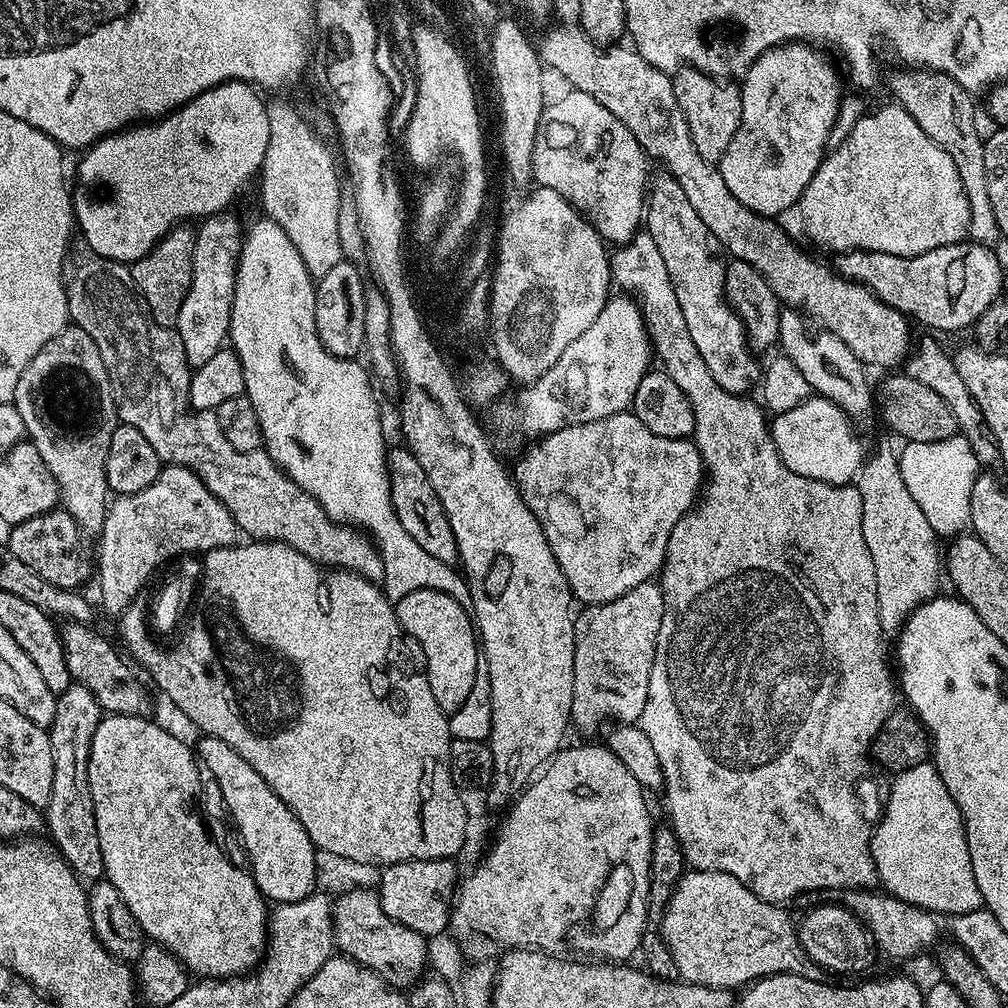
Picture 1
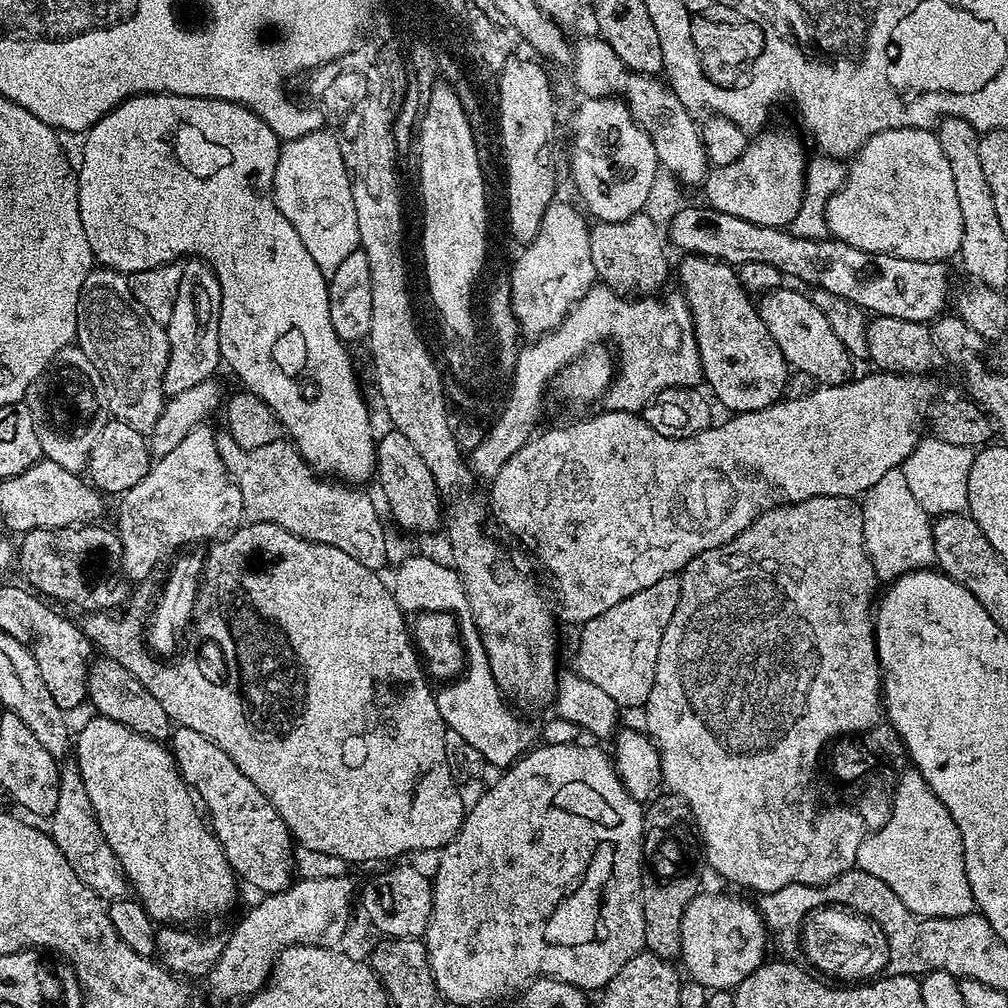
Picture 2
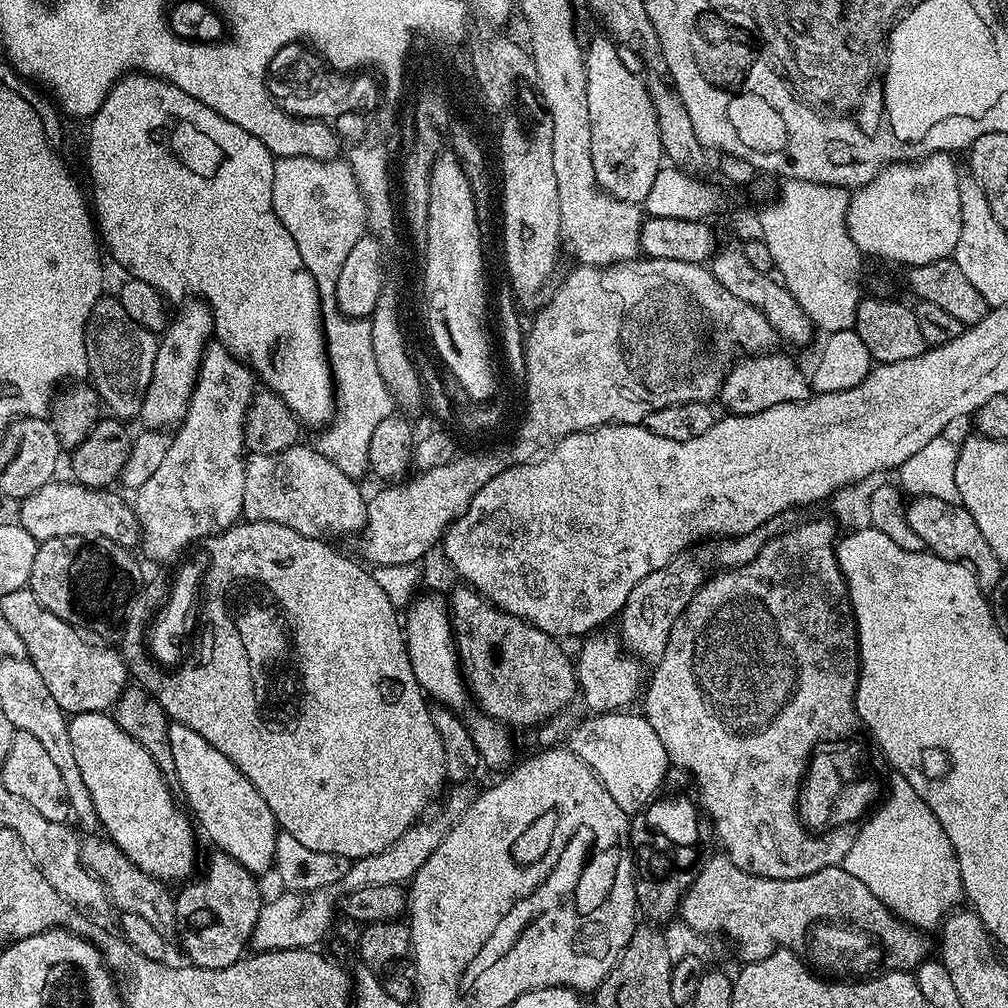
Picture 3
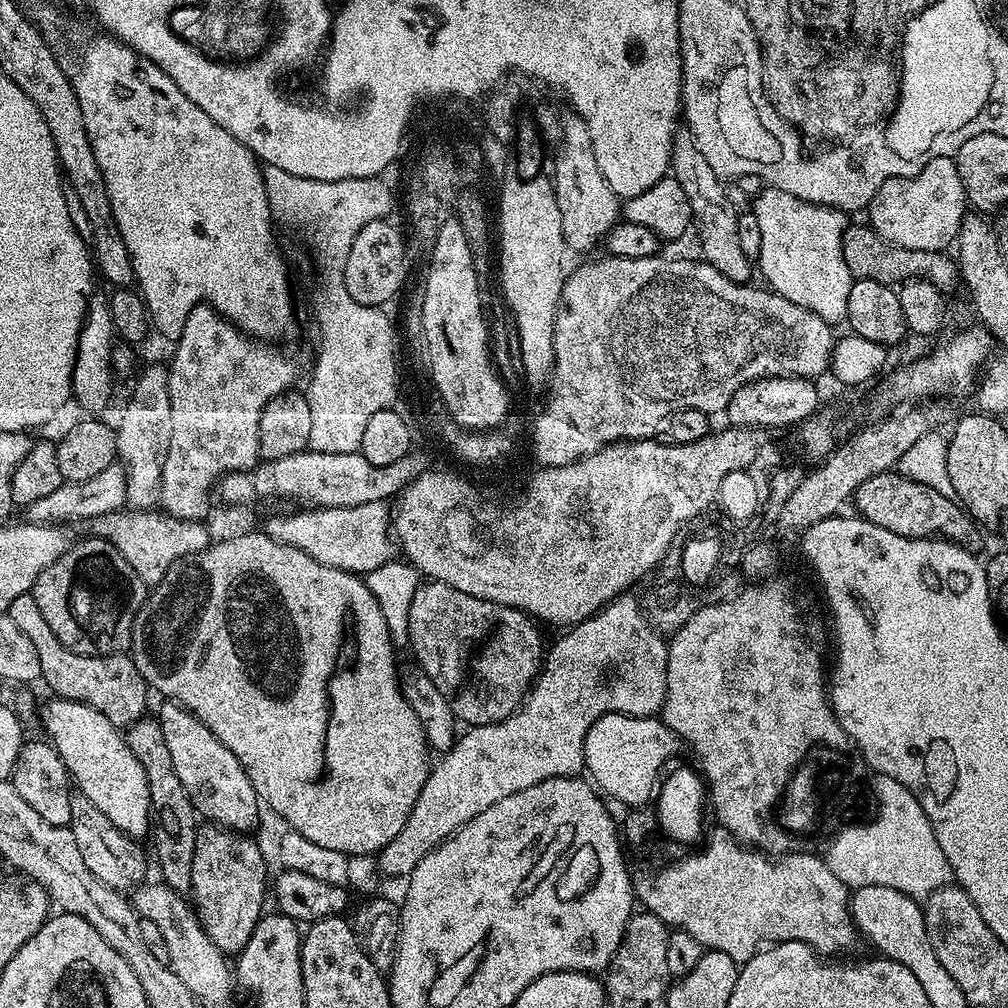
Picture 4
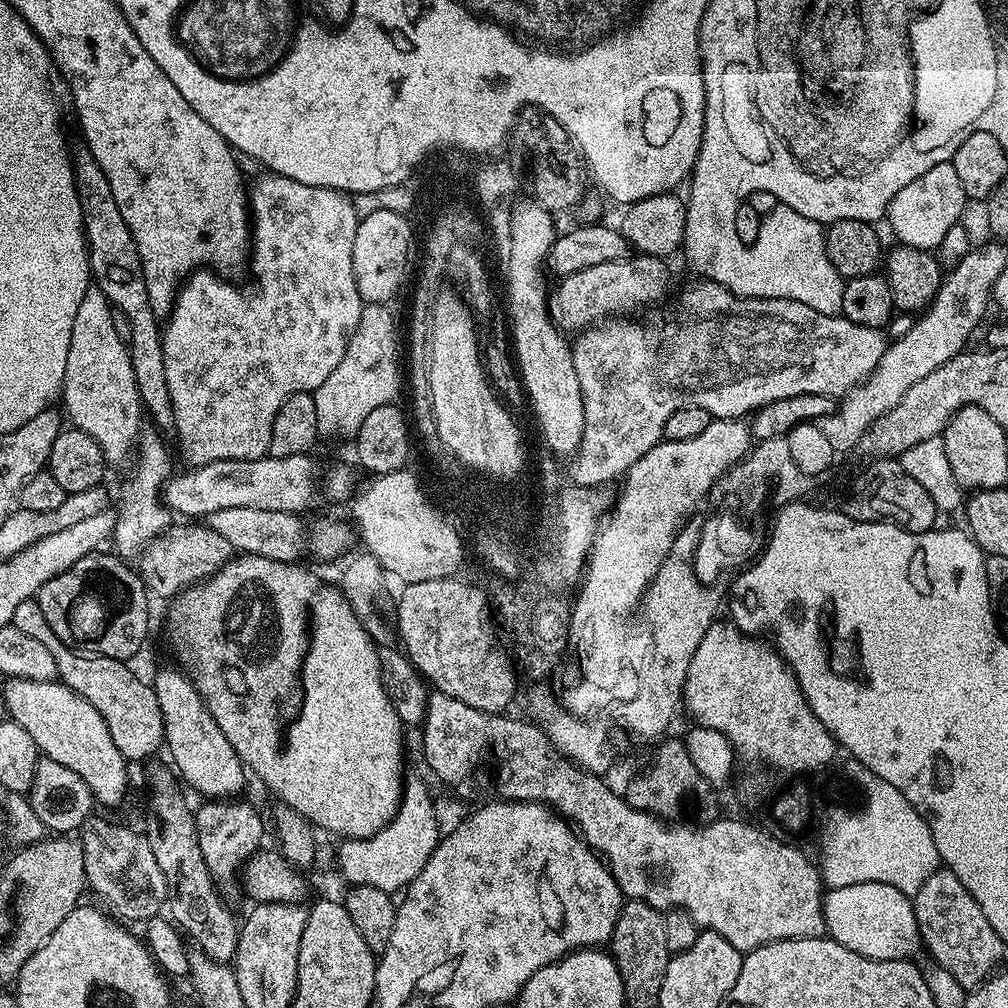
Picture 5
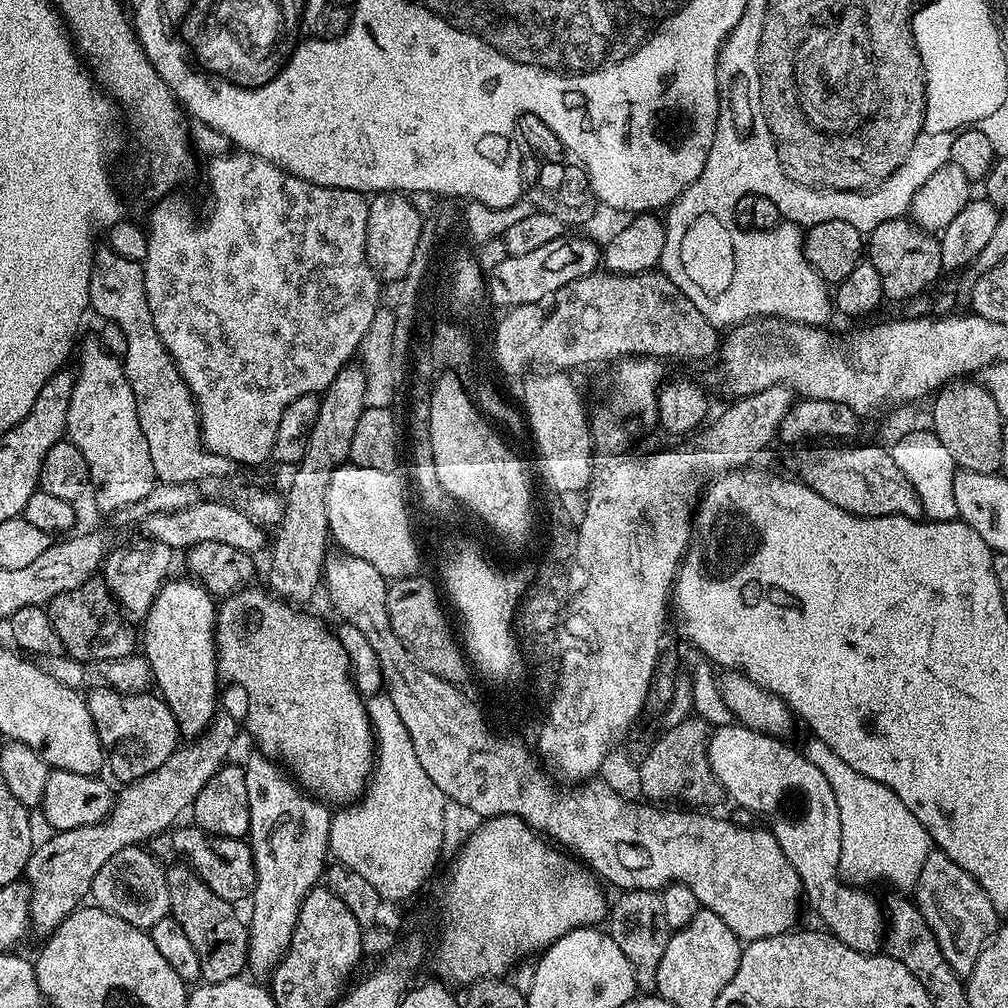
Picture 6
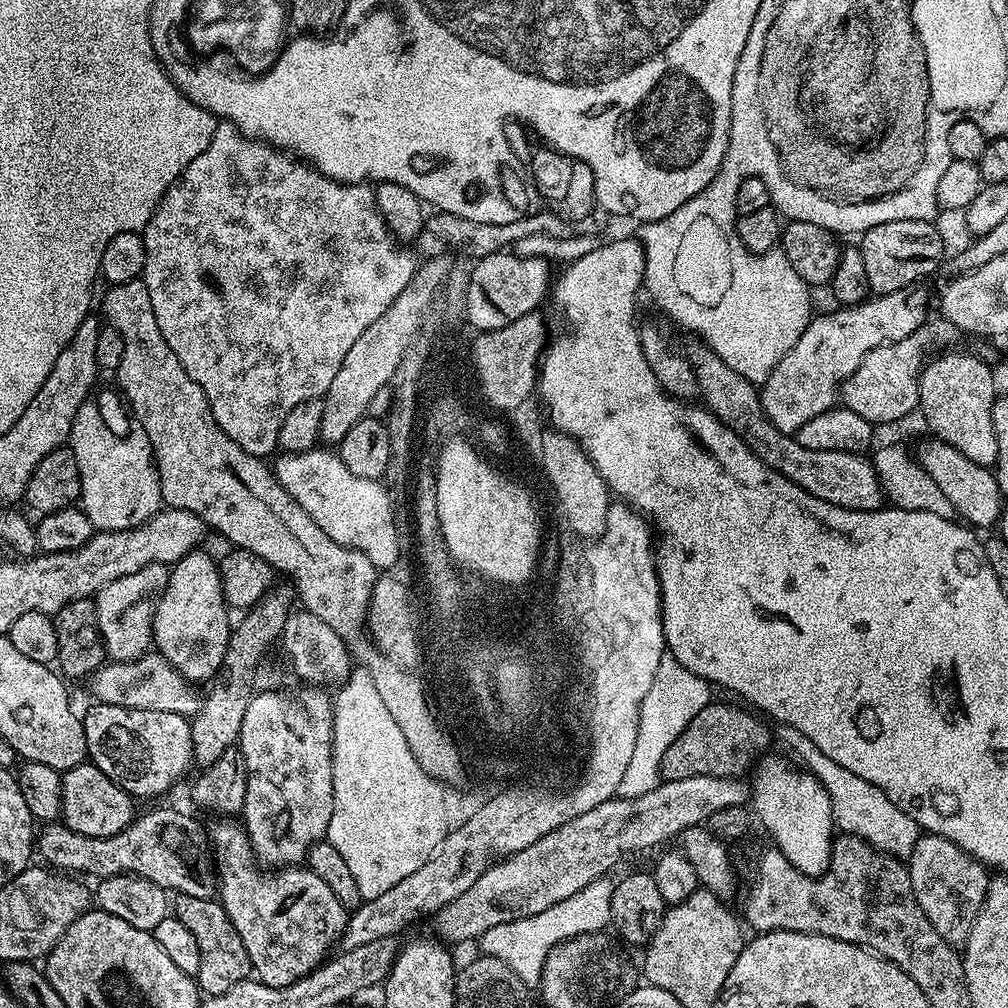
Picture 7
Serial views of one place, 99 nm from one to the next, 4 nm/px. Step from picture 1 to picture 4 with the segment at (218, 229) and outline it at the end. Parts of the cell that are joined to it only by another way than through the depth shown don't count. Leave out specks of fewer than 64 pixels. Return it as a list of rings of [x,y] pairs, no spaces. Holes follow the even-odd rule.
[[[162,363],[152,364],[136,380],[132,388],[132,397],[120,416],[120,425],[115,425],[116,454],[119,463],[123,464],[128,474],[126,494],[128,504],[136,510],[152,510],[157,507],[160,498],[160,479],[162,468],[166,466],[166,456],[170,454],[170,433],[174,431],[174,410],[170,406],[170,390],[168,389],[168,370]]]

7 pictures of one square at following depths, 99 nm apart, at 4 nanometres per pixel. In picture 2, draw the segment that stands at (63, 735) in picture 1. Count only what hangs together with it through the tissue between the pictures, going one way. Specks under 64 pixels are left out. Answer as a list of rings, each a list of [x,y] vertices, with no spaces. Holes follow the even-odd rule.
[[[68,758],[59,765],[60,781],[58,782],[58,806],[54,806],[50,817],[50,835],[52,841],[62,850],[66,862],[70,862],[70,870],[90,886],[106,902],[127,897],[130,885],[114,850],[110,850],[110,842],[102,834],[100,824],[94,814],[94,806],[90,802],[90,794],[86,794],[86,786],[82,782],[80,768],[75,759]]]

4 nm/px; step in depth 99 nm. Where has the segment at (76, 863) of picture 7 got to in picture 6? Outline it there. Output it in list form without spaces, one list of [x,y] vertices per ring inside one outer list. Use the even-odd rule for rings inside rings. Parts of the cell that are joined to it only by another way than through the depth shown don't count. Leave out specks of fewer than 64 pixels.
[[[195,826],[180,827],[173,827],[156,837],[155,855],[160,858],[183,858],[192,871],[199,874],[202,882],[206,882],[206,886],[210,886],[210,890],[218,894],[218,898],[226,898],[233,902],[247,901],[256,888],[256,867],[252,861],[251,843],[247,839],[235,836],[214,836],[211,832]]]

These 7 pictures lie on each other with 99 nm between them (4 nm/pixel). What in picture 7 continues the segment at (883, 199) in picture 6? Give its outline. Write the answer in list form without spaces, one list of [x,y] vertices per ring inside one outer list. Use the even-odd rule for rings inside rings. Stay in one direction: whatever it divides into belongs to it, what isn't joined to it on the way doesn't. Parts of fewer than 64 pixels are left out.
[[[937,113],[930,114],[927,126],[930,131],[926,136],[926,146],[922,146],[922,154],[920,154],[920,170],[916,174],[916,178],[912,180],[912,184],[892,196],[886,198],[882,202],[876,204],[868,204],[868,206],[836,206],[828,200],[818,198],[812,192],[800,190],[802,192],[802,208],[810,214],[810,218],[798,218],[798,222],[814,222],[814,226],[822,226],[826,230],[830,230],[834,234],[841,234],[840,232],[856,232],[862,234],[866,230],[870,230],[874,226],[882,226],[882,222],[898,222],[902,218],[914,218],[915,220],[930,220],[937,219],[938,201],[936,195],[938,194],[938,182],[942,182],[942,174],[946,174],[946,170],[952,161],[952,155],[946,144],[946,136],[938,127]]]

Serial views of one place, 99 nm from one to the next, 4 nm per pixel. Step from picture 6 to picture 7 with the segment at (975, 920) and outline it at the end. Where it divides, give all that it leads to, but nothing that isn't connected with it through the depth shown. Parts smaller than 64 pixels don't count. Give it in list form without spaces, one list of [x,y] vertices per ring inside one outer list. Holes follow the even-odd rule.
[[[921,834],[906,863],[910,886],[914,886],[914,898],[918,898],[918,906],[922,906],[934,930],[938,930],[946,942],[962,946],[968,940],[972,920],[984,901],[990,879],[989,869],[954,842],[931,834]]]

